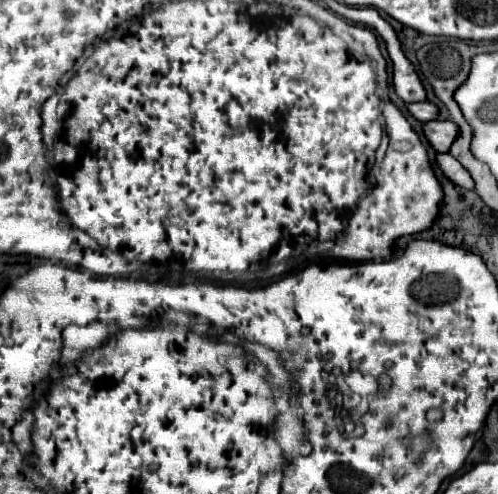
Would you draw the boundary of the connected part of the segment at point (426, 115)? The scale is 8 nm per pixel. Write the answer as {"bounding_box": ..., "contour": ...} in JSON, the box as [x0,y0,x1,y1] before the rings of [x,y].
{"bounding_box":[407,102,437,122],"contour":[[[417,102],[417,104],[407,104],[407,112],[419,120],[419,122],[429,122],[437,118],[437,106],[431,102]]]}

